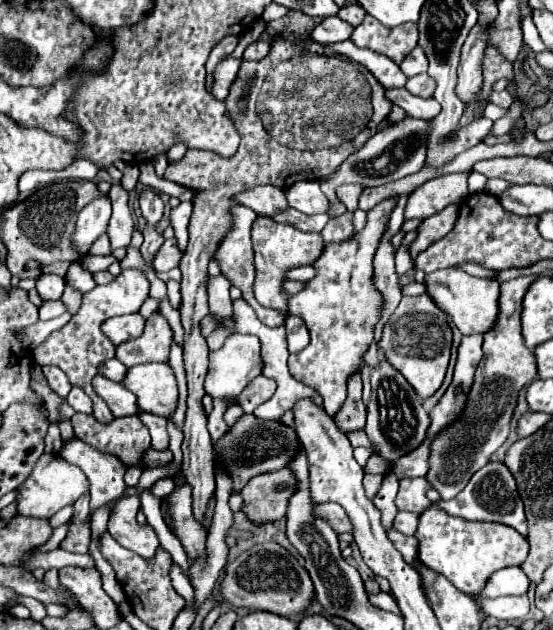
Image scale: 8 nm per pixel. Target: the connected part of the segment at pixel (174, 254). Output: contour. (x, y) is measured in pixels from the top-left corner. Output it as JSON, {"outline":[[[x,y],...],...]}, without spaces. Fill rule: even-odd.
{"outline":[[[166,239],[162,243],[162,249],[158,249],[158,253],[154,255],[154,269],[156,272],[169,272],[180,265],[182,259],[182,251],[176,245],[176,239]]]}

